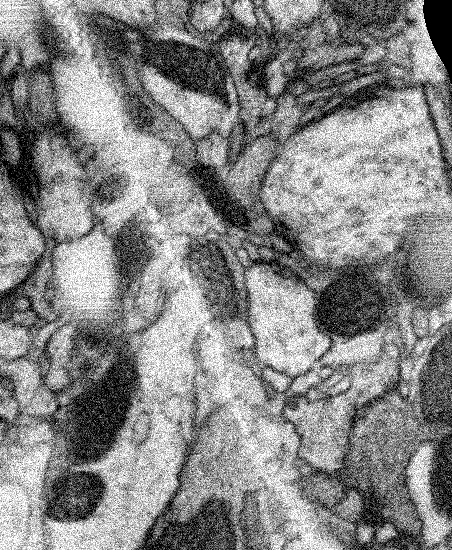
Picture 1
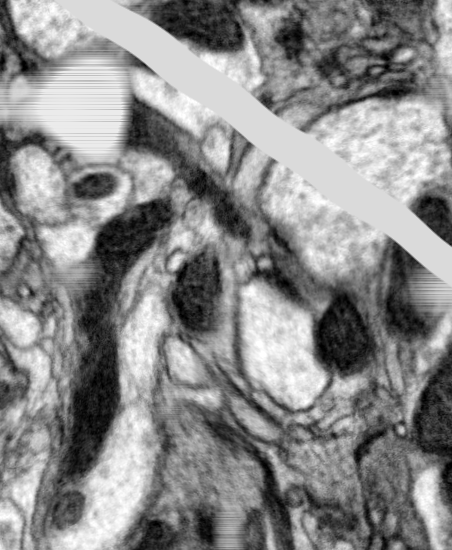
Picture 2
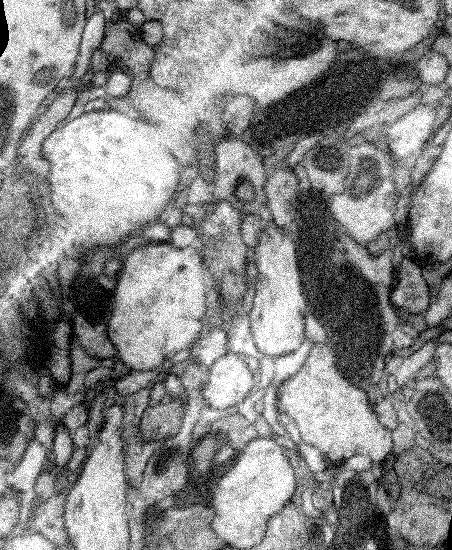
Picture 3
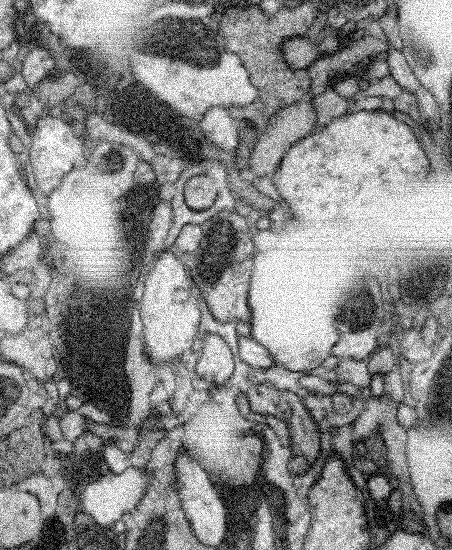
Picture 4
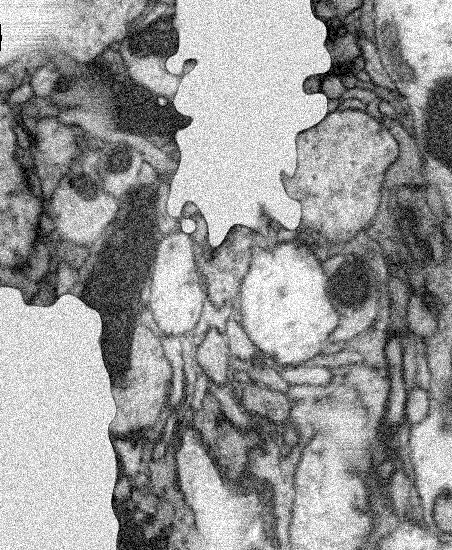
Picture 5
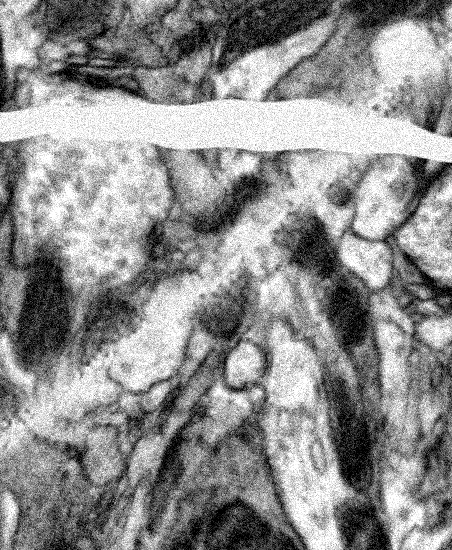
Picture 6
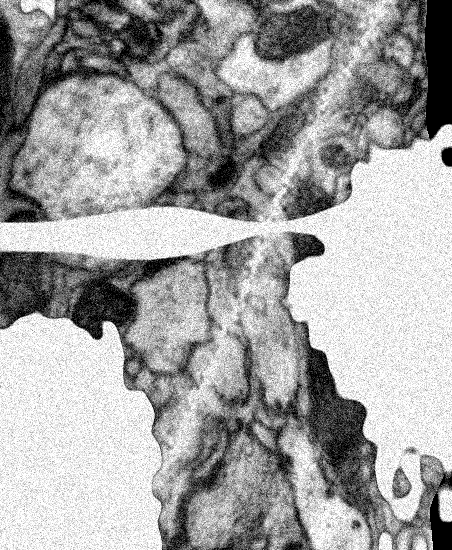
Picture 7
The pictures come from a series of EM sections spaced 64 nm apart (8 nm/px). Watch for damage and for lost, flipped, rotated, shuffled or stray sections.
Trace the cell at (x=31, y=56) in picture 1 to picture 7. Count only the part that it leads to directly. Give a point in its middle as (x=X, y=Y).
(x=400, y=50)

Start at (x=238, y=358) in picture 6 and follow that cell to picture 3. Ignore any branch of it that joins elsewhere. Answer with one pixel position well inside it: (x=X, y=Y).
(x=229, y=381)

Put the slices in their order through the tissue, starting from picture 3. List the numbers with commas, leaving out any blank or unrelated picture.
3, 5, 4, 7, 2, 1, 6

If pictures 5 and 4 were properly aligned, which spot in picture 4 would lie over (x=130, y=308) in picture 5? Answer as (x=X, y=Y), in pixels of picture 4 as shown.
(x=121, y=313)

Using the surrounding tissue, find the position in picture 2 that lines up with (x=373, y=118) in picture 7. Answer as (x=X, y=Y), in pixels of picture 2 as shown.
(x=45, y=154)

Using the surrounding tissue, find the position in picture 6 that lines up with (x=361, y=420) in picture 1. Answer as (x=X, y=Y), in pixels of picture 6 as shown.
(x=70, y=458)

